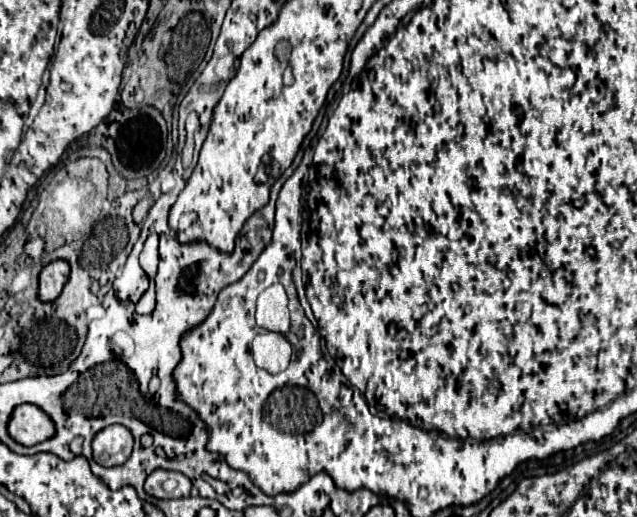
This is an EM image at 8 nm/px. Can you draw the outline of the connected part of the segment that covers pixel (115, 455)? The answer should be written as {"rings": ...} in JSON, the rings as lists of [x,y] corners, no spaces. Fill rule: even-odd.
{"rings":[[[109,425],[93,439],[93,459],[103,467],[123,465],[133,451],[133,435],[123,425]]]}

